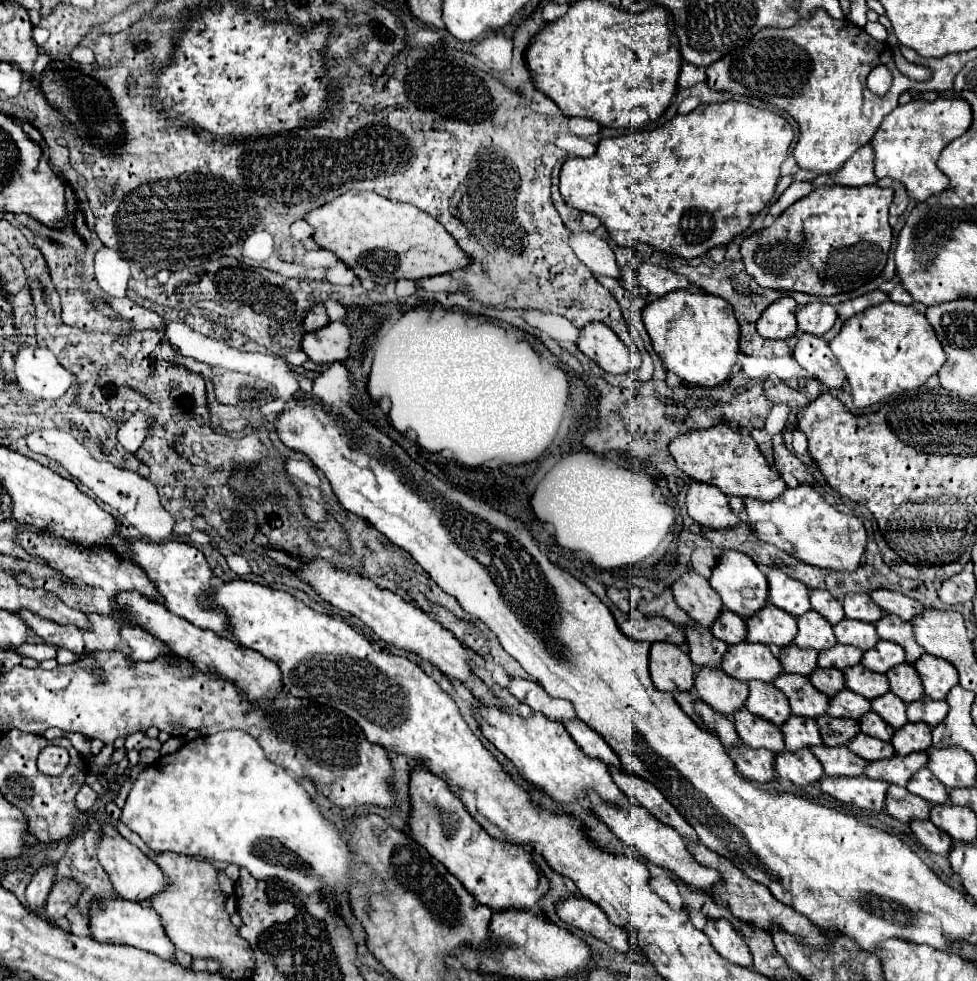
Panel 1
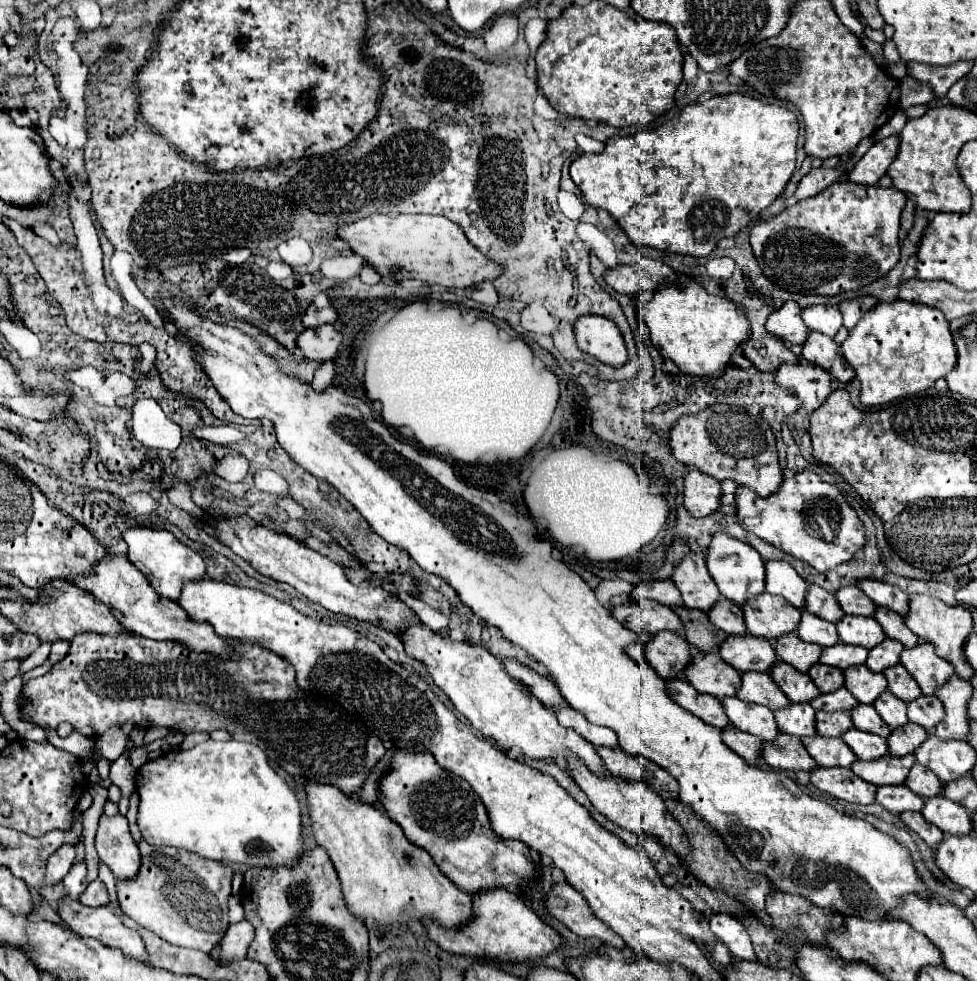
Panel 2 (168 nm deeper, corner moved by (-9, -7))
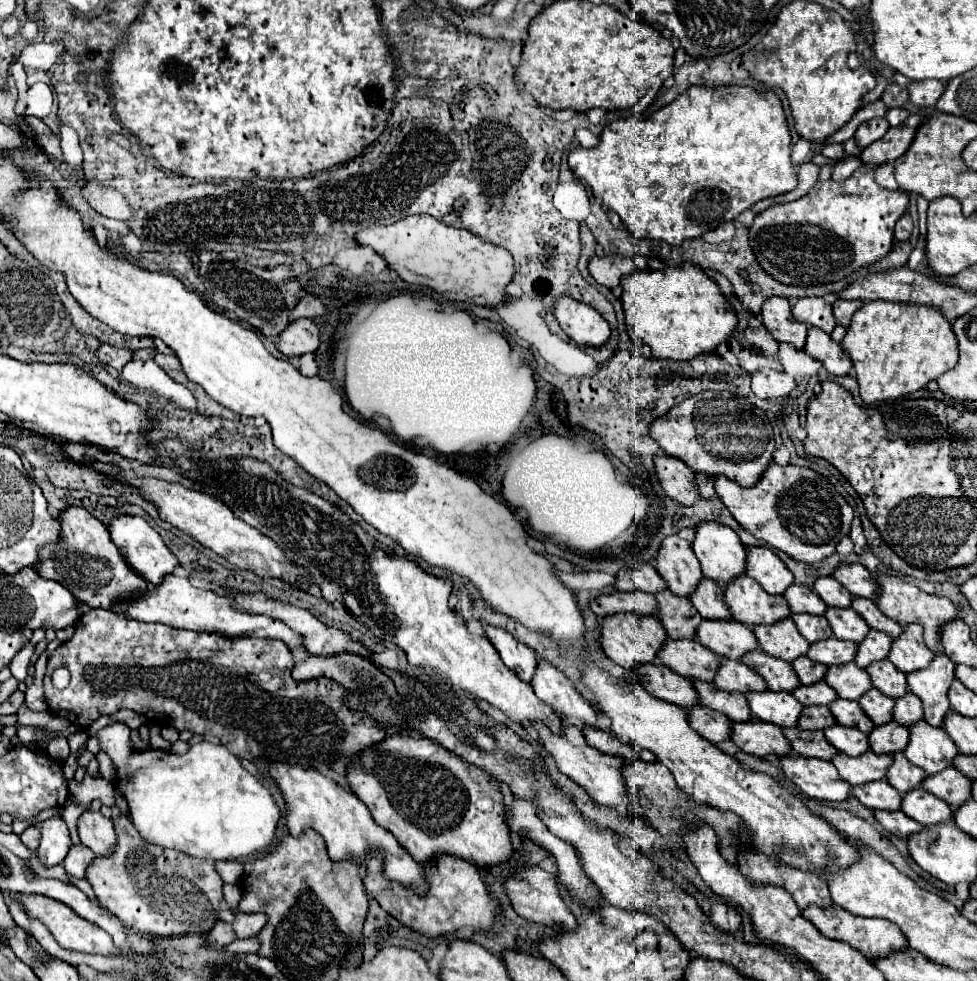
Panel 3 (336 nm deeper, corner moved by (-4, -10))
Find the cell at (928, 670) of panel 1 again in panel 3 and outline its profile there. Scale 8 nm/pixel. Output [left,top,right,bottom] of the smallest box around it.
[888,624,934,672]

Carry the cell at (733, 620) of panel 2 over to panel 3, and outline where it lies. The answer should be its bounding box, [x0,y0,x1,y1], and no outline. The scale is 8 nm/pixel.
[688,578,732,620]

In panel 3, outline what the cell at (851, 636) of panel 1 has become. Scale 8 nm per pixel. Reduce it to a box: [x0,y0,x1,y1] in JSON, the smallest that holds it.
[824,608,868,642]

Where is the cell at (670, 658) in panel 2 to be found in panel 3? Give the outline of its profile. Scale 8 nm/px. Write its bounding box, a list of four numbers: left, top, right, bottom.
[600,614,666,670]

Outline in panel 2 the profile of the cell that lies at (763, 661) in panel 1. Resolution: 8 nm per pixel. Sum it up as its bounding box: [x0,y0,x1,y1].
[719,635,777,673]

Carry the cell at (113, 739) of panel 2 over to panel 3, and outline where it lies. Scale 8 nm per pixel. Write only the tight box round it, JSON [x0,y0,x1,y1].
[98,722,280,860]

